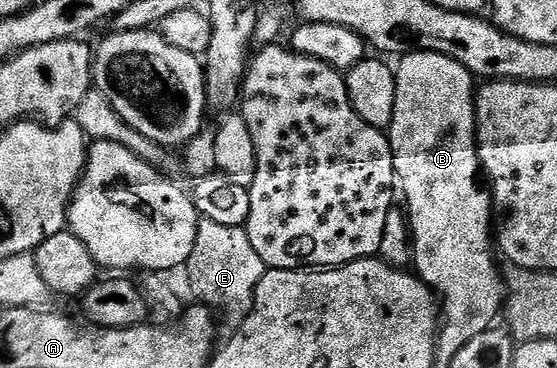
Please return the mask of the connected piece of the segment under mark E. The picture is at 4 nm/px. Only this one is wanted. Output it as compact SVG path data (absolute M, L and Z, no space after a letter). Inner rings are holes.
M201 218L197 224L195 248L187 263L189 286L194 299L208 304L225 321L229 332L236 331L253 307L253 297L259 280L267 267L259 252L251 248L247 232L239 226L215 224L215 220ZM221 313L221 314L220 314Z

